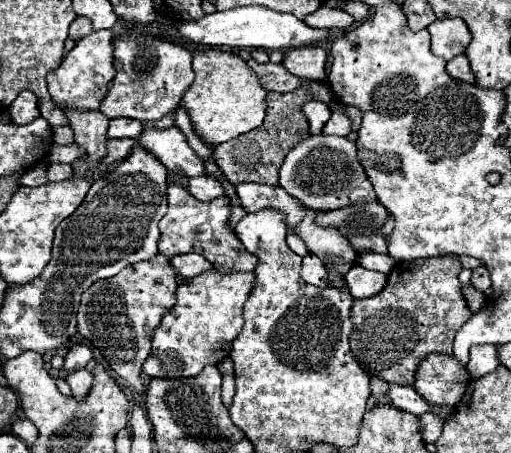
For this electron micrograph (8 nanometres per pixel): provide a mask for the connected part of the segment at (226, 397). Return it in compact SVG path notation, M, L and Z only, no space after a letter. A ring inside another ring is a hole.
M233 373L223 375L223 385L221 387L223 387L223 393L221 393L223 405L229 409L231 401L233 401L233 395L235 395L235 377L233 377Z

